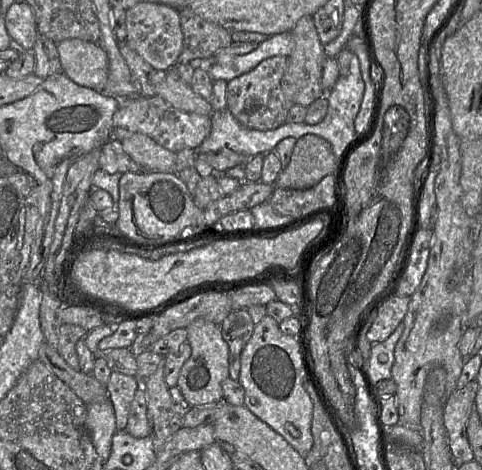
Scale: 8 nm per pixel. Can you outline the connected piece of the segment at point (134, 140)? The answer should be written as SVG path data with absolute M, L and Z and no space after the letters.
M135 133L123 139L122 147L146 172L175 173L176 153L145 134Z

